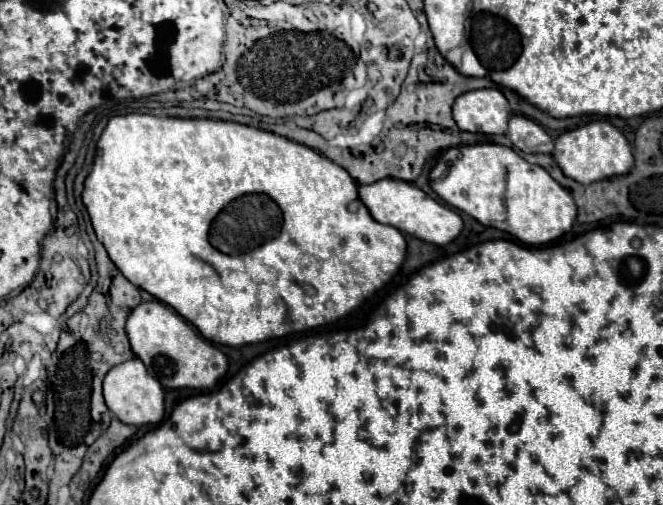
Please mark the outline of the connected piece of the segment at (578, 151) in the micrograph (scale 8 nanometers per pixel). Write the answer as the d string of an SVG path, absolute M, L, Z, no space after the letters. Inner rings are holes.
M596 120L586 126L576 128L576 130L560 134L556 138L556 148L554 148L552 156L558 162L560 170L564 170L564 174L568 178L572 178L580 184L592 184L598 180L612 178L612 176L628 174L628 170L634 164L628 140L624 138L624 134L618 128L614 128L606 120Z

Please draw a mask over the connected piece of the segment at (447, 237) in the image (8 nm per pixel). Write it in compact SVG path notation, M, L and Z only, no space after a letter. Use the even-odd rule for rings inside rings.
M386 178L386 180L378 180L374 184L360 186L358 194L360 194L360 202L368 206L370 214L378 222L390 224L414 238L424 240L424 242L444 246L444 244L452 242L462 232L462 218L452 208L436 202L434 198L430 198L428 194L424 194L418 186L414 186L410 182Z

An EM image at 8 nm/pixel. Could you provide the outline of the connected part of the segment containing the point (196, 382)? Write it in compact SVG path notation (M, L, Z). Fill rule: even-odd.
M150 300L150 302L142 302L140 306L136 306L136 310L132 310L132 314L128 316L126 322L126 332L132 344L134 354L146 364L148 372L164 386L164 388L198 388L198 390L206 390L216 386L216 382L226 374L228 370L228 358L208 340L204 340L198 330L190 328L190 324L176 314L172 308L168 308L166 304L158 302L158 300Z

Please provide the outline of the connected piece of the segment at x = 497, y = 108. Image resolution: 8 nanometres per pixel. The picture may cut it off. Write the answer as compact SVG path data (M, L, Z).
M496 88L472 90L456 98L454 120L464 132L504 134L508 128L510 106L504 94Z

